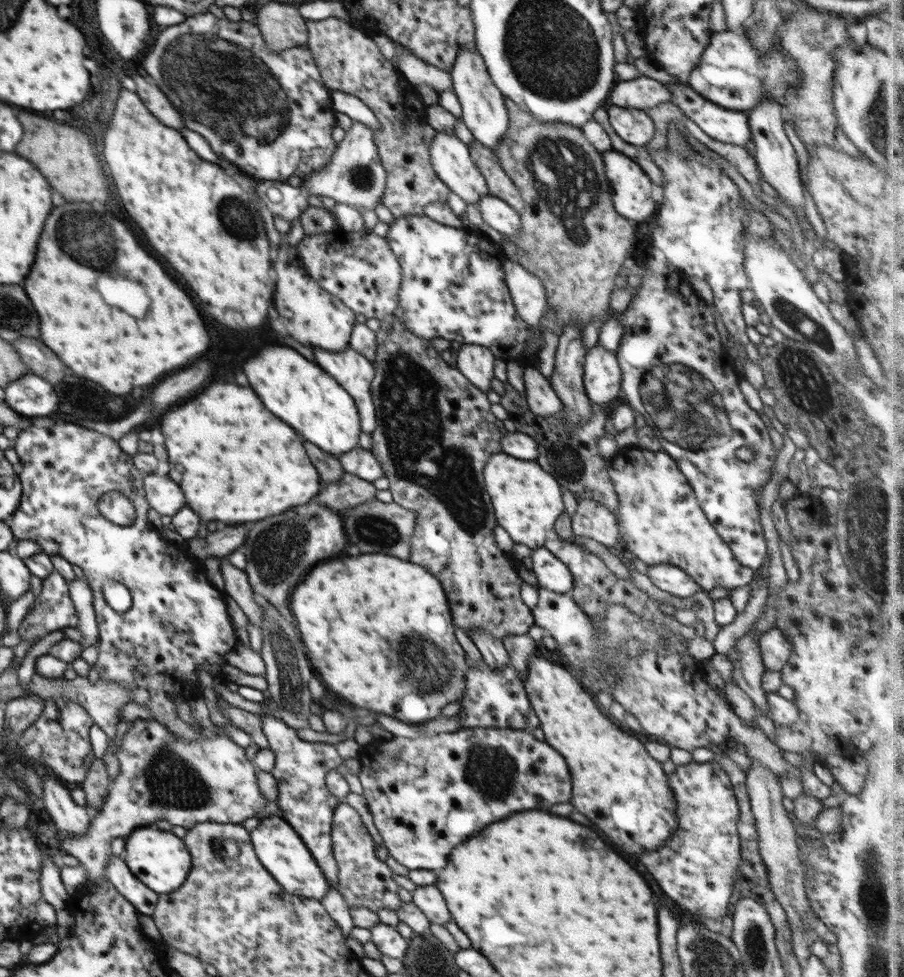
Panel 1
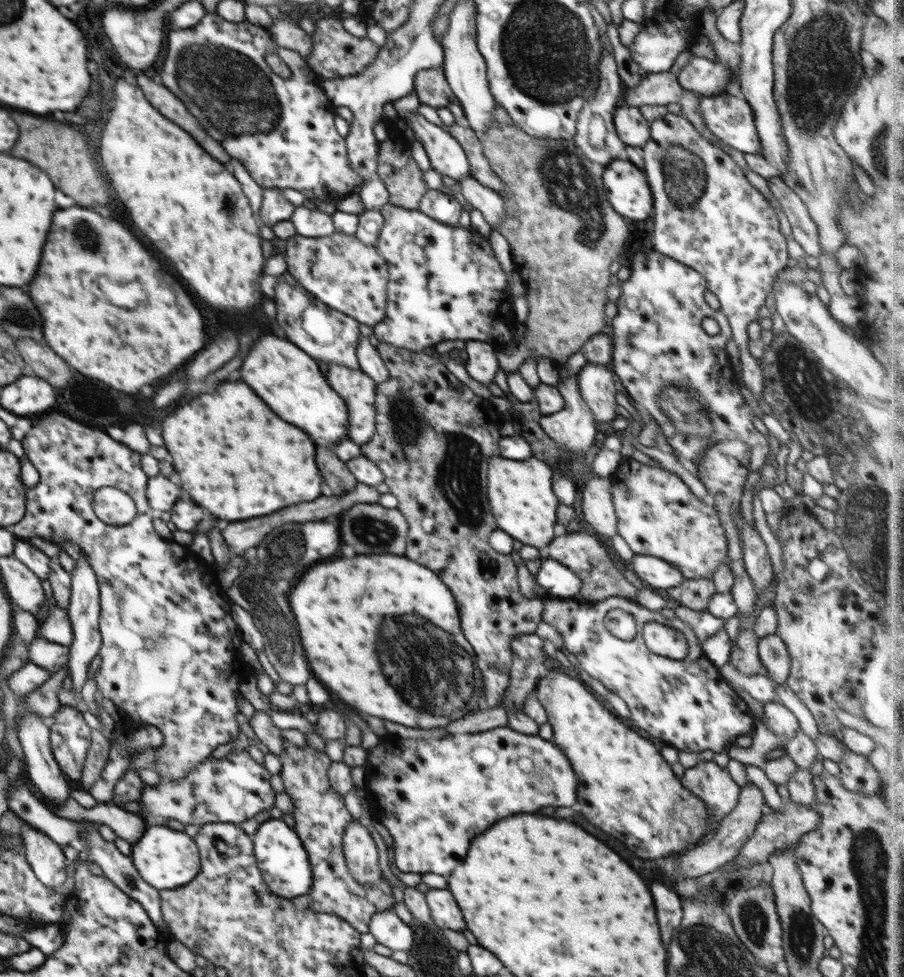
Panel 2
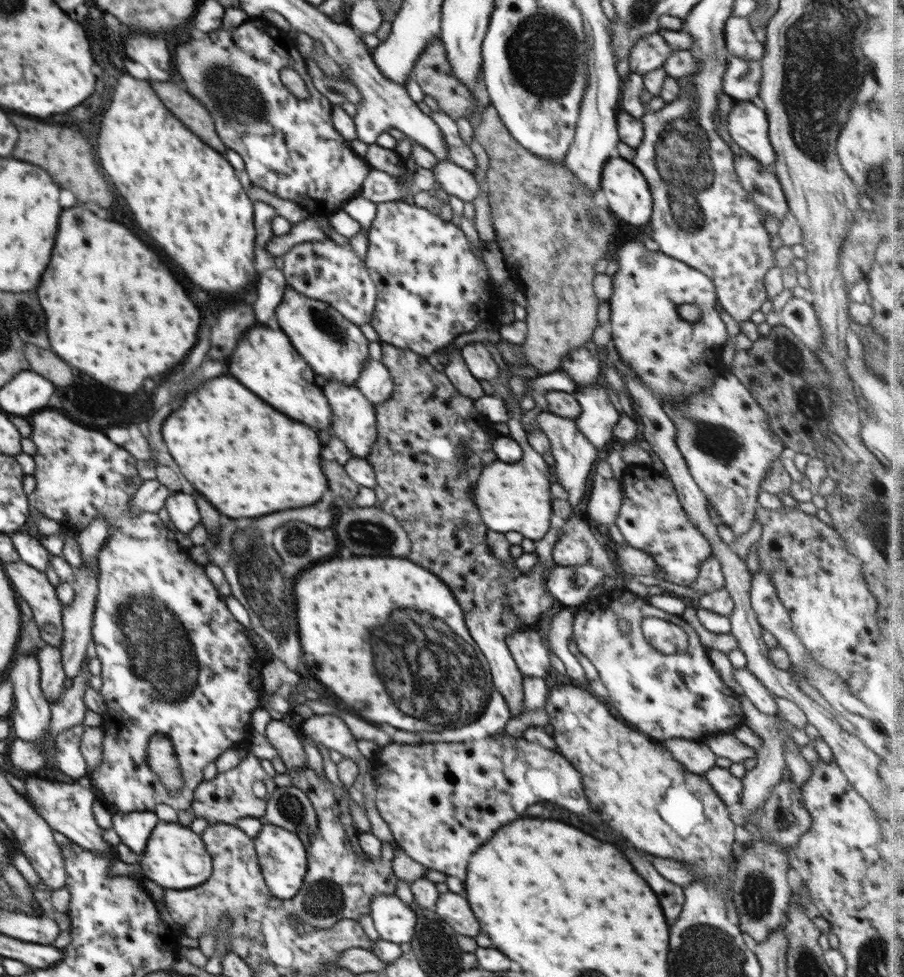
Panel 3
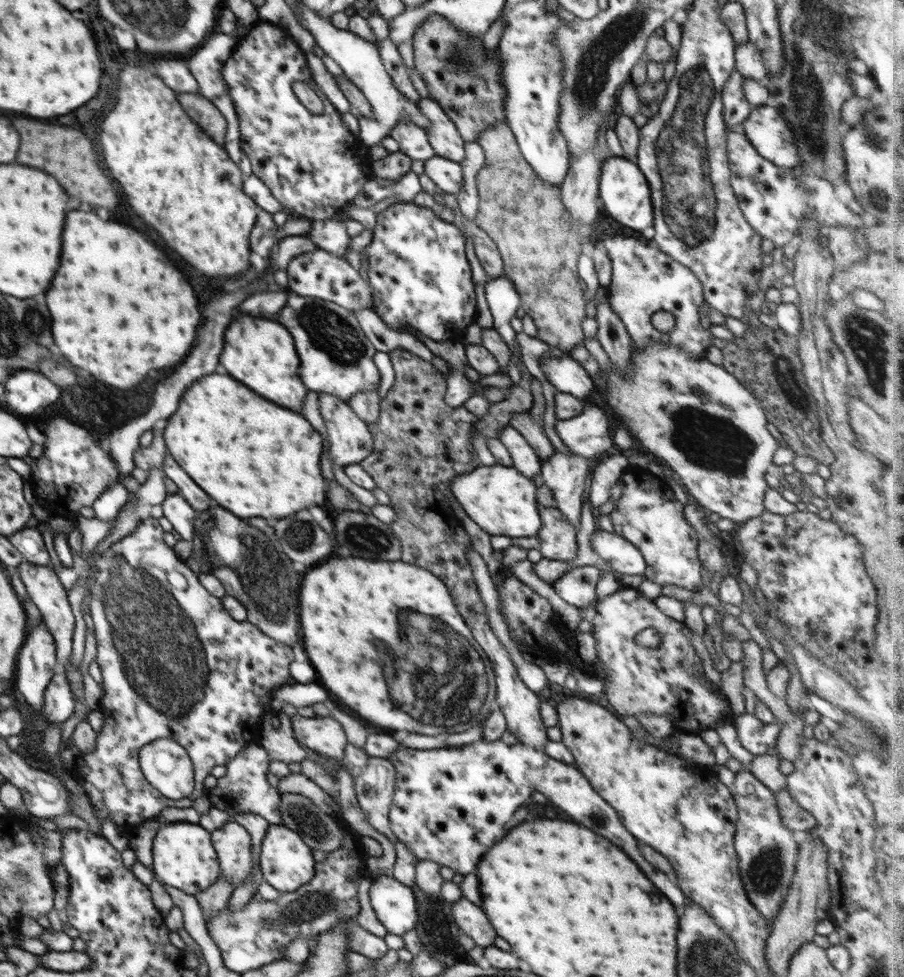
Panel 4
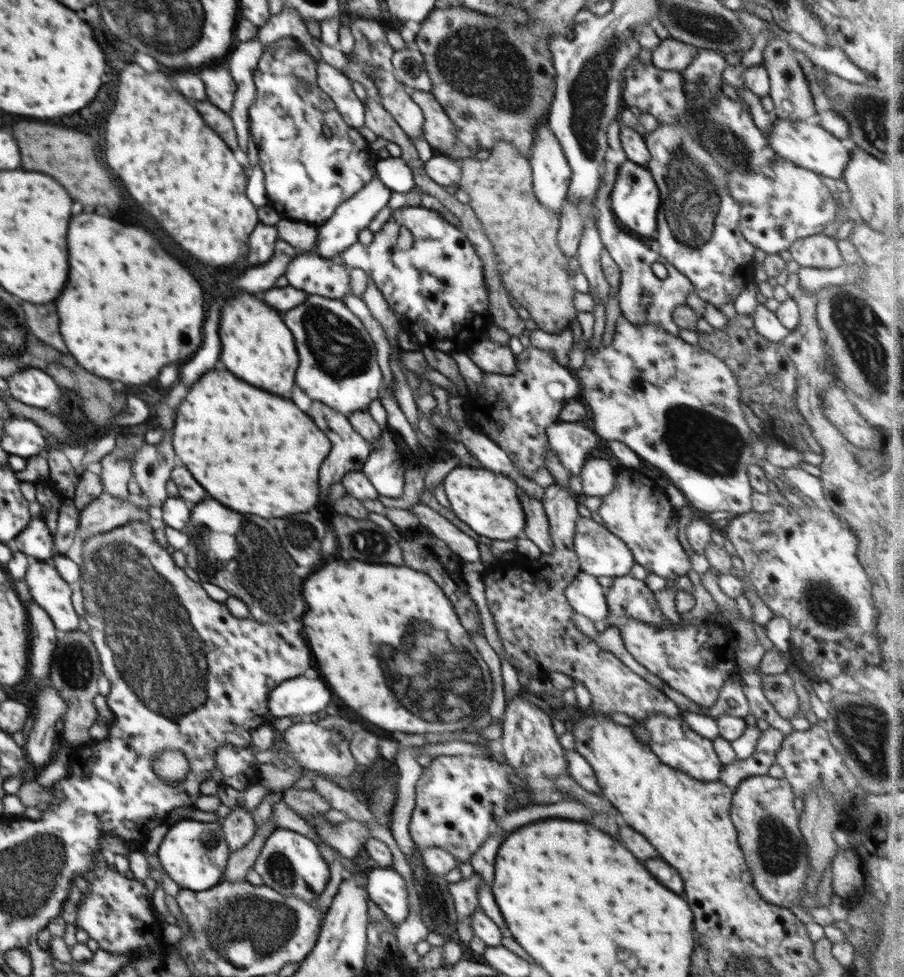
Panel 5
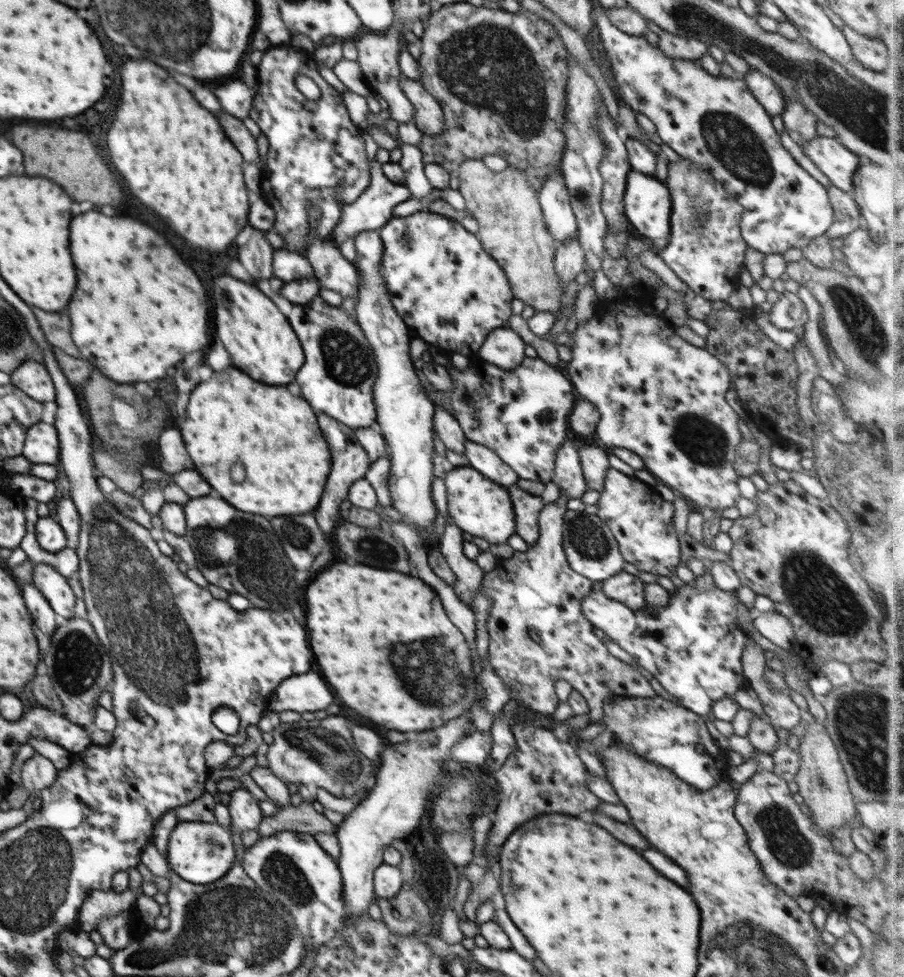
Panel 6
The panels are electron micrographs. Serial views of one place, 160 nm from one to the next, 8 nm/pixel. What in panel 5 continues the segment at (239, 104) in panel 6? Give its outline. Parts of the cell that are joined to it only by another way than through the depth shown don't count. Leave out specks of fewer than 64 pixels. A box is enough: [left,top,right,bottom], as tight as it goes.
[200,59,237,113]

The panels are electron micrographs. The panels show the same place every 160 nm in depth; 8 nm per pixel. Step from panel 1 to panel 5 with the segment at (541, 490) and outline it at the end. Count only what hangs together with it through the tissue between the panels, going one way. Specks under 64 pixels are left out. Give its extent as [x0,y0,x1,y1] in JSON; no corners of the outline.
[443,467,526,540]

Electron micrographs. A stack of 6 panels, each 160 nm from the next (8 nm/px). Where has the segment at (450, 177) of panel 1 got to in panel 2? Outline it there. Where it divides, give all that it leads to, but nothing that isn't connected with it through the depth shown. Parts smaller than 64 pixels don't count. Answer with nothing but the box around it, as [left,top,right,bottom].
[405,113,471,181]

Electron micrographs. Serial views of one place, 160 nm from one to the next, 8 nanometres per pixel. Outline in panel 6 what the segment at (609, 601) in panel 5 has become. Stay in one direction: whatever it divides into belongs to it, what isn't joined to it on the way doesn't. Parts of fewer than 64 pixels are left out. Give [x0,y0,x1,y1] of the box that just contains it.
[601,570,647,611]

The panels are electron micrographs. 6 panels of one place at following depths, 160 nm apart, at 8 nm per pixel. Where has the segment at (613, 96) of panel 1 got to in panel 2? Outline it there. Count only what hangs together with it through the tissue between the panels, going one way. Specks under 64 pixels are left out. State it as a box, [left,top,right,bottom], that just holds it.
[621,71,682,108]

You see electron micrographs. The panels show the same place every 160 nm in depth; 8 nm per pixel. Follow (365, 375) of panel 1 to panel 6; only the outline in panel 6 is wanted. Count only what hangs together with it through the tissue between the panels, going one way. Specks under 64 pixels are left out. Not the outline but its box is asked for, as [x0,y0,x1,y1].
[314,413,371,536]

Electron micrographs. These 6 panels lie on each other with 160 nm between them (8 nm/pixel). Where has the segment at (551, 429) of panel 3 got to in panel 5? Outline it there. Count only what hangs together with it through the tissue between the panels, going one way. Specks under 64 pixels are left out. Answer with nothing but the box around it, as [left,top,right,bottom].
[482,480,682,721]

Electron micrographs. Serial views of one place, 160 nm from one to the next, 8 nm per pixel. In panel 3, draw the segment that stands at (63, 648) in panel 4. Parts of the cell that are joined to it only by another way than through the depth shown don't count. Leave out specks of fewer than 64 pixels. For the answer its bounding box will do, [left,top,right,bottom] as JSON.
[6,562,63,647]

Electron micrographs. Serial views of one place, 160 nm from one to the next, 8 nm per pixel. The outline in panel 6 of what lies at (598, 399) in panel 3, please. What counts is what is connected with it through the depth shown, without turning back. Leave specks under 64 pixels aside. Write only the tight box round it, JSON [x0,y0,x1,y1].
[551,439,588,499]

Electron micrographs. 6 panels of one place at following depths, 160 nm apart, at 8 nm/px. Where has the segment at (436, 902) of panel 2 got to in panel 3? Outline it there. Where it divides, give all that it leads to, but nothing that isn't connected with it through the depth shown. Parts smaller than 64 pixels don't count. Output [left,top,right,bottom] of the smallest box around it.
[434,890,480,939]

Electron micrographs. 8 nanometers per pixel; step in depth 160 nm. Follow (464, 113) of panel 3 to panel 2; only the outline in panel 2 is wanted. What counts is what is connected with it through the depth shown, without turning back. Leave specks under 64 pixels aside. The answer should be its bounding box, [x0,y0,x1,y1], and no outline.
[413,67,458,109]

